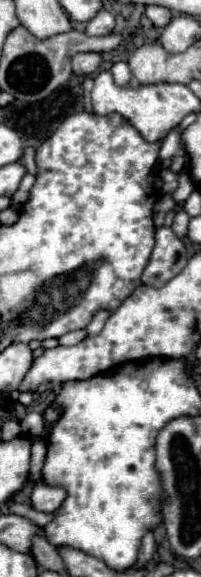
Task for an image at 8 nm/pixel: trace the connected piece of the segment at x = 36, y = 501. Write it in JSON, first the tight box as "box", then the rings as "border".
{"box":[31,481,65,513],"border":[[[39,481],[31,493],[31,505],[37,511],[53,513],[65,499],[65,491],[61,487],[49,487],[45,481]]]}

